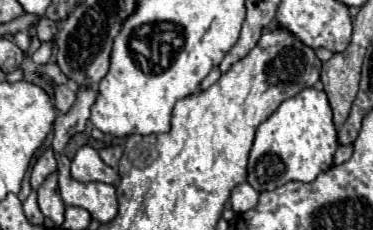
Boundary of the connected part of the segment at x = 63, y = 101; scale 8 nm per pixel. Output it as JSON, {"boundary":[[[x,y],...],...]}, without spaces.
{"boundary":[[[57,84],[55,86],[55,94],[53,94],[53,102],[55,102],[57,110],[69,112],[69,108],[75,102],[75,92],[67,84]]]}

